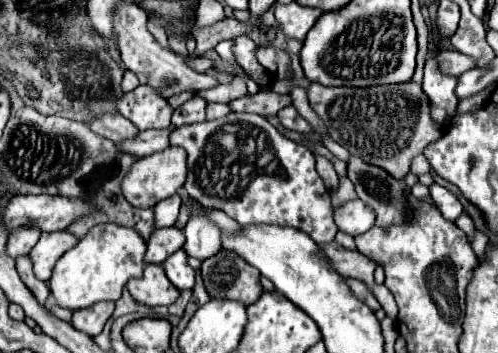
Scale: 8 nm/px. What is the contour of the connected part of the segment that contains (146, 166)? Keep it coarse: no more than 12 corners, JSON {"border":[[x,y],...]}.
{"border":[[183,148],[135,160],[125,200],[153,208],[177,194],[187,174]]}

